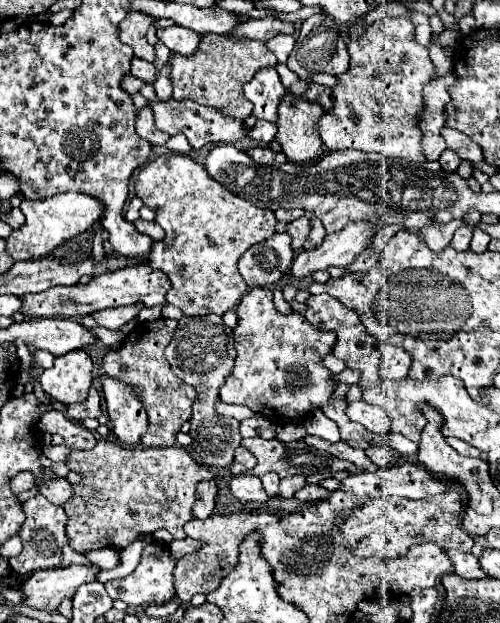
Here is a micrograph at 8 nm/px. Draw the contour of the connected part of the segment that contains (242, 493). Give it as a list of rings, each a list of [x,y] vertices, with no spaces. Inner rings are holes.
[[[240,475],[230,481],[230,491],[240,499],[240,501],[266,501],[268,495],[262,487],[260,477],[248,477]]]

